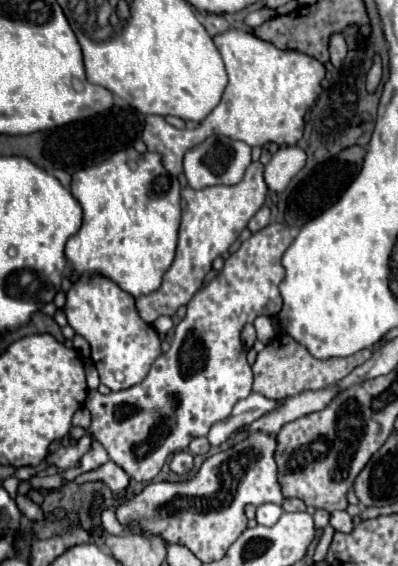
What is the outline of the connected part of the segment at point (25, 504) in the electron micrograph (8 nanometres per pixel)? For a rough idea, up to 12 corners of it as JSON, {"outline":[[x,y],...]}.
{"outline":[[16,496],[24,516],[42,516],[42,508],[28,496]]}

